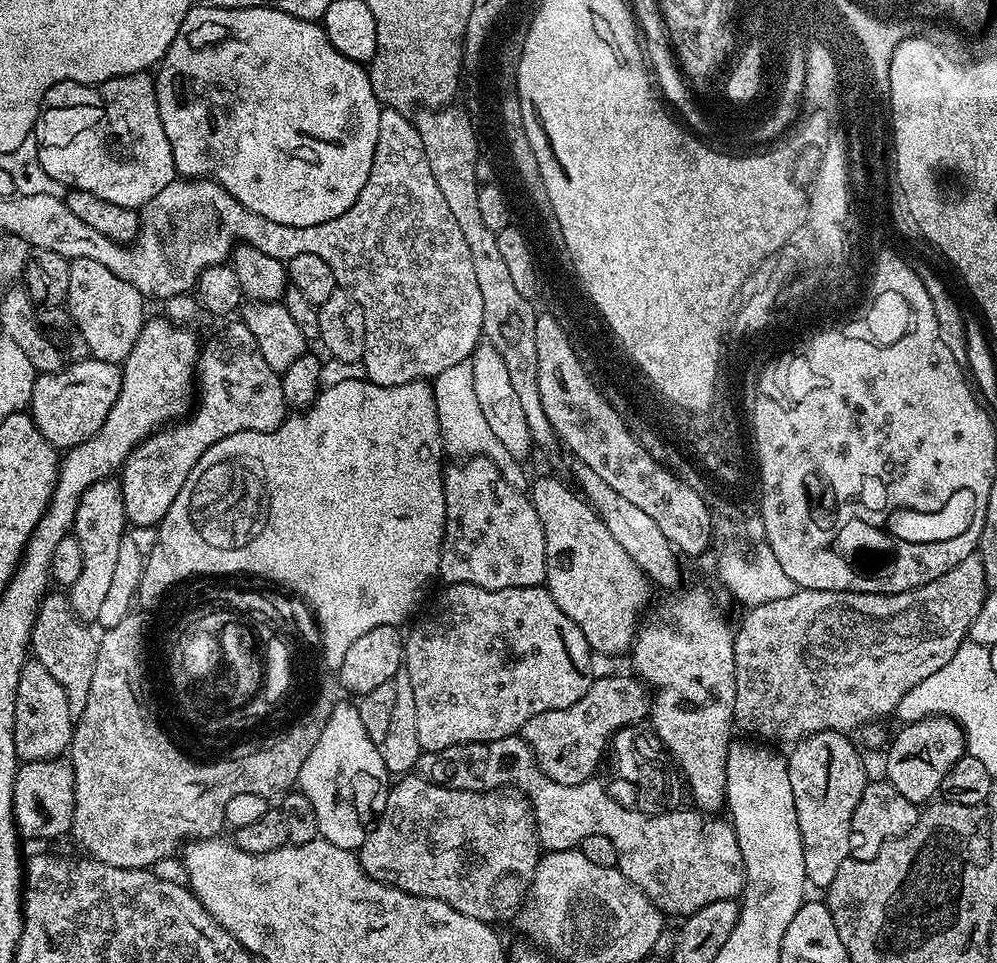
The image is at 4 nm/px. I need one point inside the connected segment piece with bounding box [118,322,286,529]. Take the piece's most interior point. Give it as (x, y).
(238, 392)

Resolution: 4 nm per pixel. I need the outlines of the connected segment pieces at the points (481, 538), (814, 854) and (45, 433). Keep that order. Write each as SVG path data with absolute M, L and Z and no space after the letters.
M469 456L459 462L452 462L444 470L444 497L446 498L446 526L442 538L442 550L440 551L440 575L439 579L445 585L473 584L490 590L502 590L503 588L538 588L545 583L546 574L546 538L542 530L542 522L538 522L538 510L534 510L528 492L519 492L506 482L506 478L500 473L500 468L492 460L484 456Z
M814 732L805 735L795 745L786 759L790 770L790 786L794 789L794 810L798 810L798 830L802 834L802 850L806 862L806 878L811 887L826 890L830 882L834 882L834 874L838 874L838 866L852 855L850 850L850 834L854 806L858 806L858 798L862 798L862 790L870 783L870 776L864 773L864 760L860 757L861 749L852 745L851 735L842 732Z
M83 358L77 364L69 363L60 372L41 372L34 382L33 396L30 405L32 421L38 426L42 438L50 442L58 450L67 450L86 442L90 437L102 430L102 424L106 422L106 416L110 414L110 408L114 402L118 402L118 392L122 390L121 365Z

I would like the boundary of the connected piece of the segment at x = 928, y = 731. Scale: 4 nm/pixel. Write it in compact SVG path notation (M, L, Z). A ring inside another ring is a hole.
M927 716L925 720L904 724L901 729L887 745L883 775L902 798L910 798L910 802L924 806L939 793L942 778L950 774L954 762L965 756L964 729L946 716Z

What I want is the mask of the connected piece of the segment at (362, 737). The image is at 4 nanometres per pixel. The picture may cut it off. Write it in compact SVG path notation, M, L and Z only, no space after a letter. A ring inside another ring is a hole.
M337 702L322 728L322 738L318 738L310 758L302 764L298 788L310 798L314 814L318 814L320 836L334 842L334 846L358 850L384 812L389 776L380 746L370 742L370 734L362 727L362 714L358 714L356 704Z

